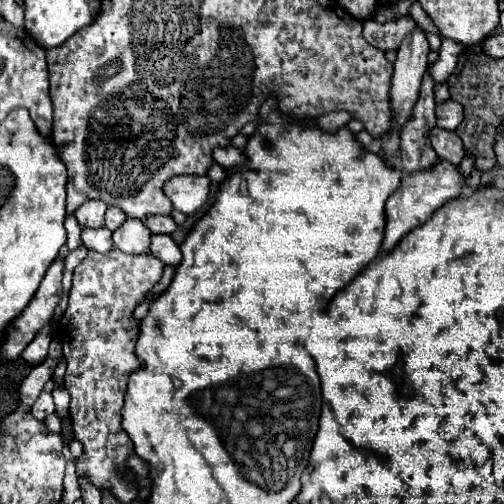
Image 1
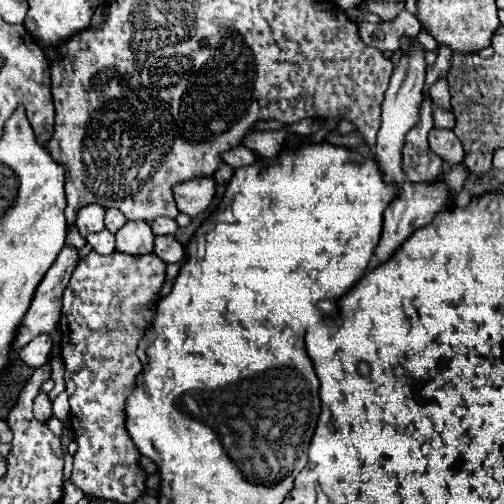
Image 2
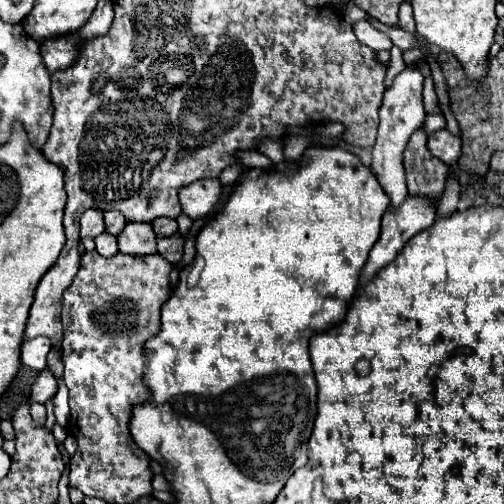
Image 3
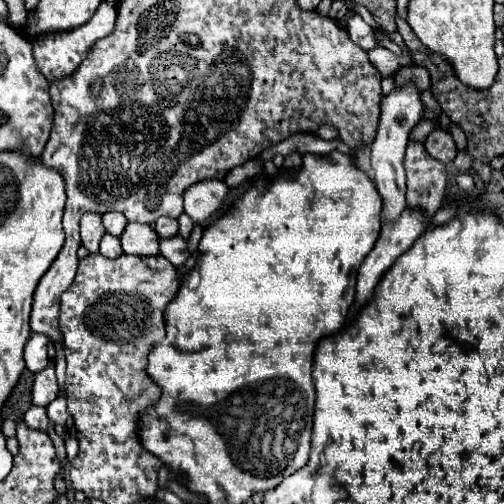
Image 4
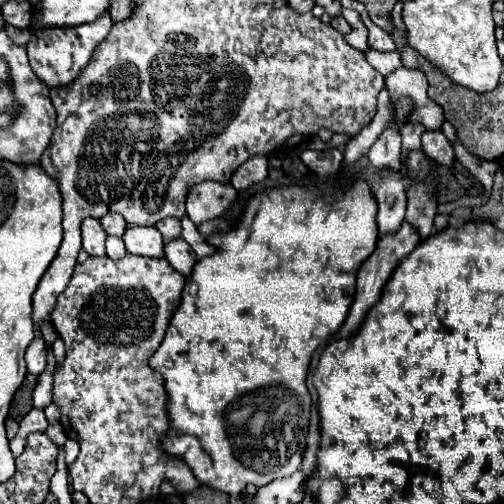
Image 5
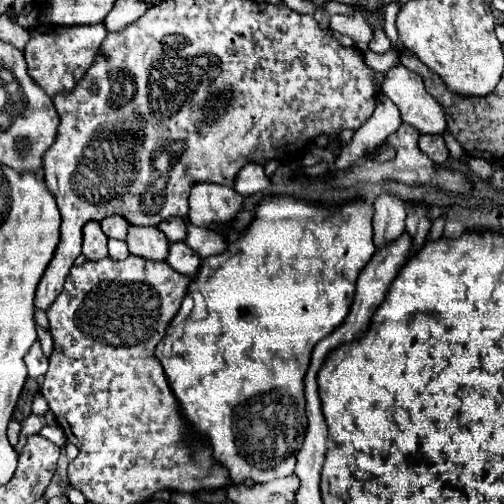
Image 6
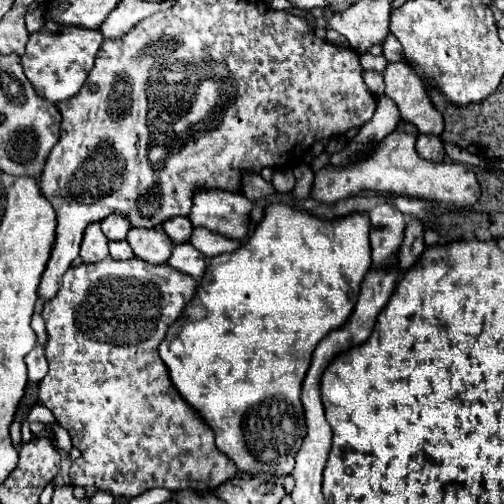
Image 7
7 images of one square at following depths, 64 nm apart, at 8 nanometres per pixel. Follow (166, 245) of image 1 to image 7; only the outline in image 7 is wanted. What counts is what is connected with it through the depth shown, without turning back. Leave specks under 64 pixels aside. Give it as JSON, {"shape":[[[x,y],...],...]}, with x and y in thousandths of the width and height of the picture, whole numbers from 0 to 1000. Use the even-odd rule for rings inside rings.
{"shape":[[[373,480],[373,484],[345,488],[345,500],[341,500],[333,524],[341,532],[397,556],[405,548],[405,536],[409,536],[409,508]]]}

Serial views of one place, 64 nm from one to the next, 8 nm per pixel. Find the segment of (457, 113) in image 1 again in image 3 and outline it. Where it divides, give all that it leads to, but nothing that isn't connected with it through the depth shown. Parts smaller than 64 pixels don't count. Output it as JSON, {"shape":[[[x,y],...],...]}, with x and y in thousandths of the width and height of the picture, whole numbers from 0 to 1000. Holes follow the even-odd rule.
{"shape":[[[849,226],[837,254],[845,258],[845,266],[857,266],[857,262],[865,262],[873,254],[885,254],[885,238],[881,238],[877,226]]]}

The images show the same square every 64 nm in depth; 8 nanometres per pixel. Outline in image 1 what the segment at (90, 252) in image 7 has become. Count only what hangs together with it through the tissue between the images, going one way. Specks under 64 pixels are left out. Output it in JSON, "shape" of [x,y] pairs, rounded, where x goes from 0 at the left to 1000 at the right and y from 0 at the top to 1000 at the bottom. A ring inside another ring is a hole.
{"shape":[[[175,397],[147,421],[147,429],[151,429],[159,452],[202,452],[210,413],[214,409],[198,397]]]}

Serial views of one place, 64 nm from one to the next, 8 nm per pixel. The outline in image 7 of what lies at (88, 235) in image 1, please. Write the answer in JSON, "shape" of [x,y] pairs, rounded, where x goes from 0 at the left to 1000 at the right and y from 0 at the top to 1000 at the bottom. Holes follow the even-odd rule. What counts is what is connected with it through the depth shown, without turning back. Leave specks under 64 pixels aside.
{"shape":[[[250,476],[246,480],[218,480],[218,508],[230,512],[230,516],[254,516],[254,512],[266,508],[266,500],[250,484]]]}

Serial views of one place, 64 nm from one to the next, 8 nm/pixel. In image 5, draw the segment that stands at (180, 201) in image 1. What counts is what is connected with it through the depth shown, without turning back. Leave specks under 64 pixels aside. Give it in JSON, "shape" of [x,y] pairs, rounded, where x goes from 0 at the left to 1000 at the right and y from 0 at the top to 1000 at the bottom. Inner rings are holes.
{"shape":[[[397,361],[389,365],[369,393],[369,425],[373,433],[397,448],[401,440],[440,433],[452,413],[468,401],[472,377],[456,365],[437,361]]]}

